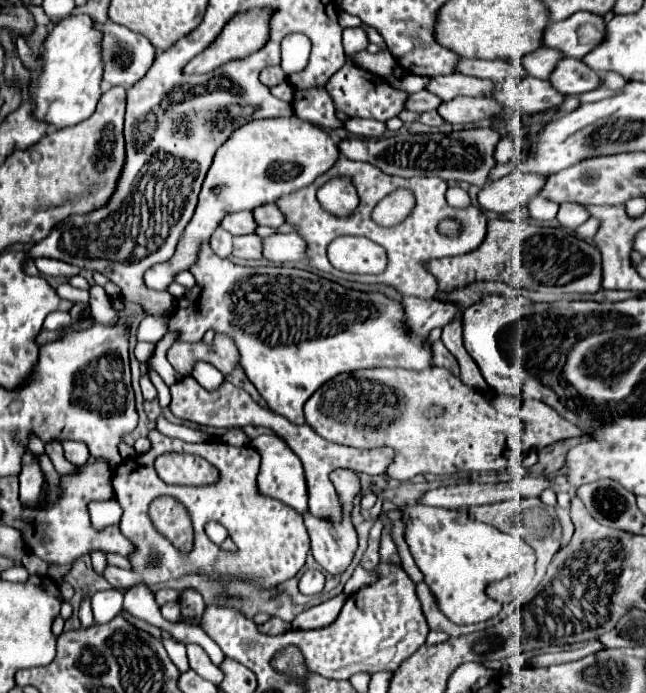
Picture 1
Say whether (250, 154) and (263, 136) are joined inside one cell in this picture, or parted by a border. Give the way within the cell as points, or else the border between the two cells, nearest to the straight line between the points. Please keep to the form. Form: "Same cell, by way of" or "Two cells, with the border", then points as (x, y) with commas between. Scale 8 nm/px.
Same cell, by way of (259, 145)

